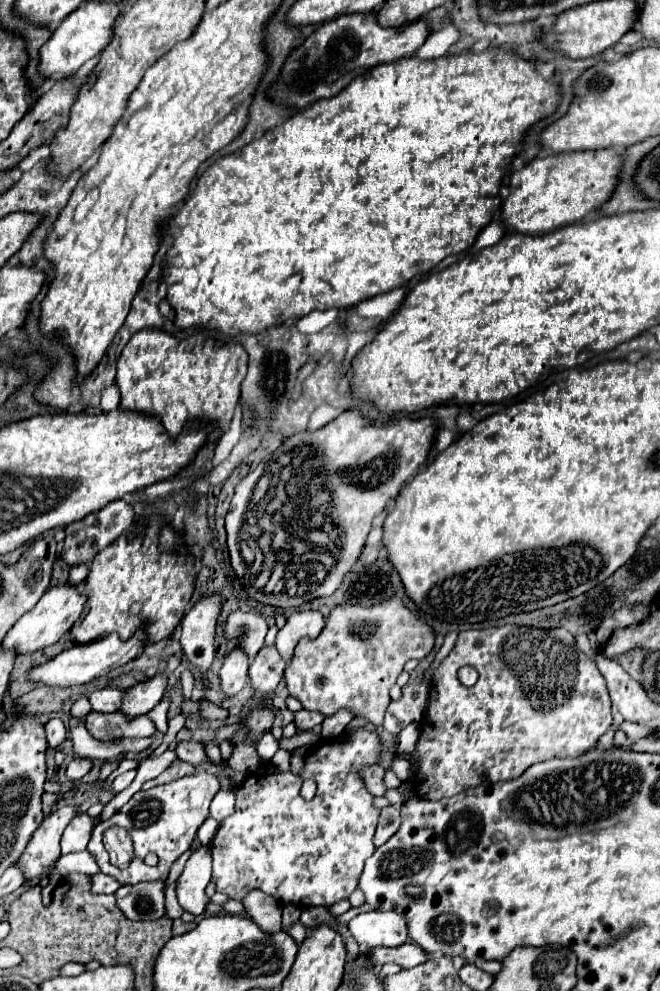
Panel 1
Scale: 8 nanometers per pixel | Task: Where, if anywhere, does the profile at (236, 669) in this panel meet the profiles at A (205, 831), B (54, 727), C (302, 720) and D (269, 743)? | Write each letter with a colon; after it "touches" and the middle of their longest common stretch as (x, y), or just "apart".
A: apart
B: apart
C: apart
D: apart

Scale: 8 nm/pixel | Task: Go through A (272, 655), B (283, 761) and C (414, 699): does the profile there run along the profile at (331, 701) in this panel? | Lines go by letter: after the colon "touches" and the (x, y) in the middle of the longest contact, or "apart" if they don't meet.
A: touches (284, 671)
B: apart
C: touches (384, 711)

